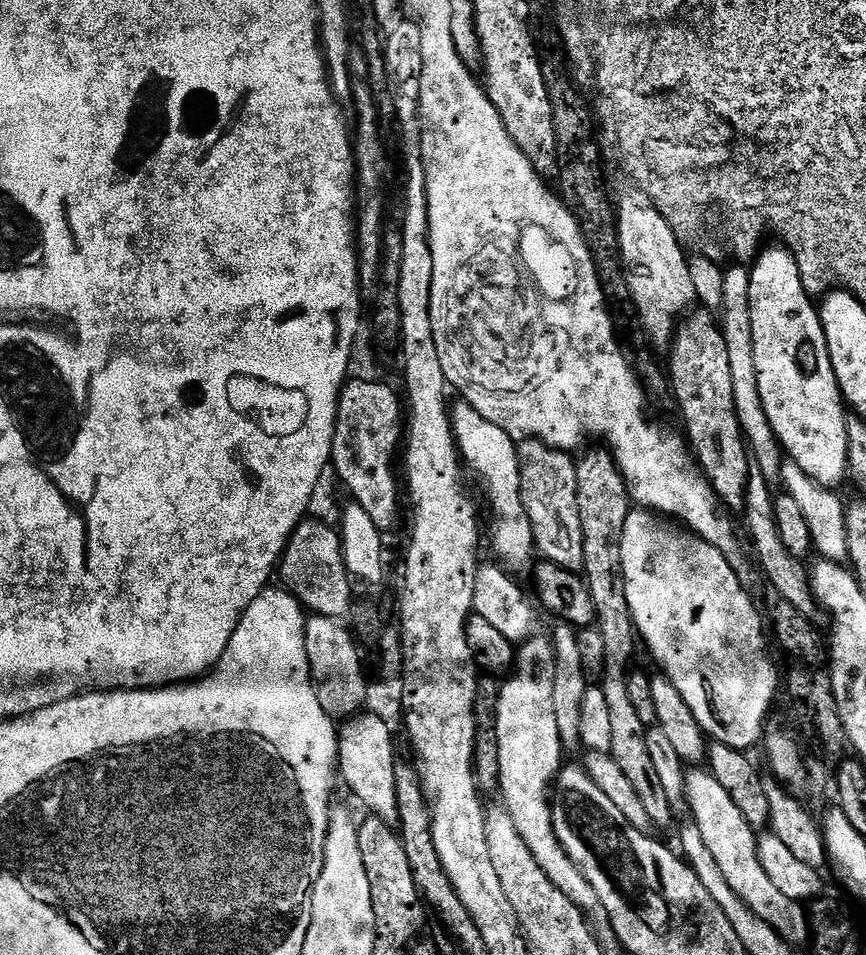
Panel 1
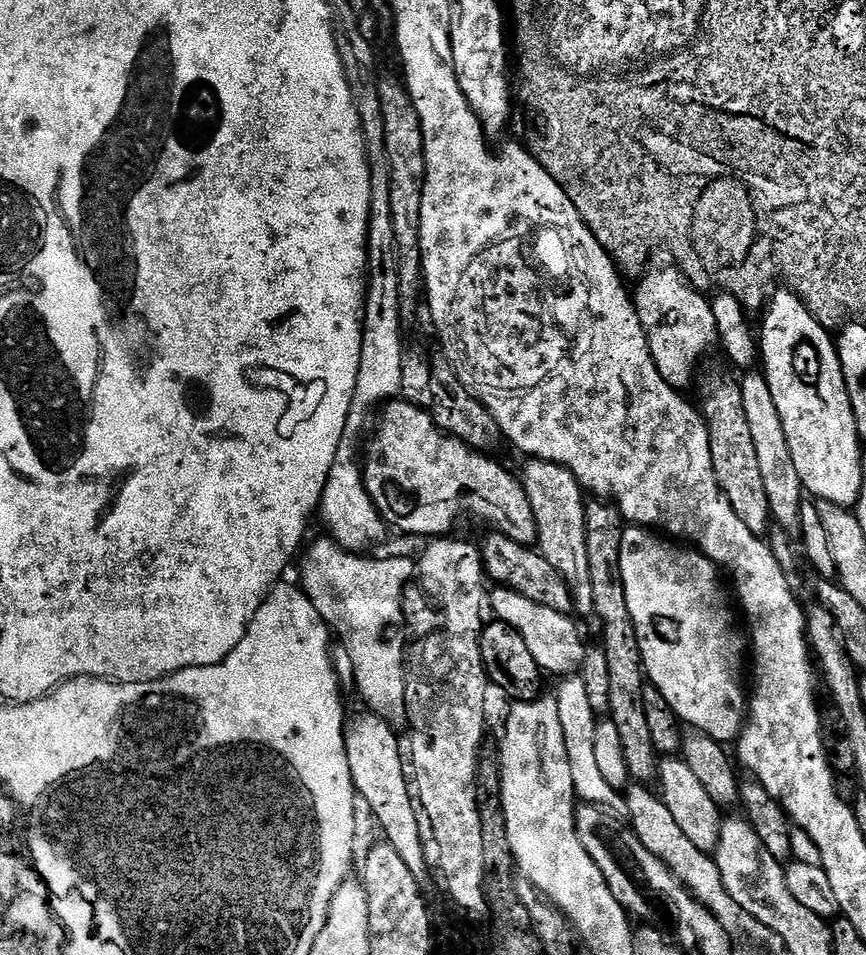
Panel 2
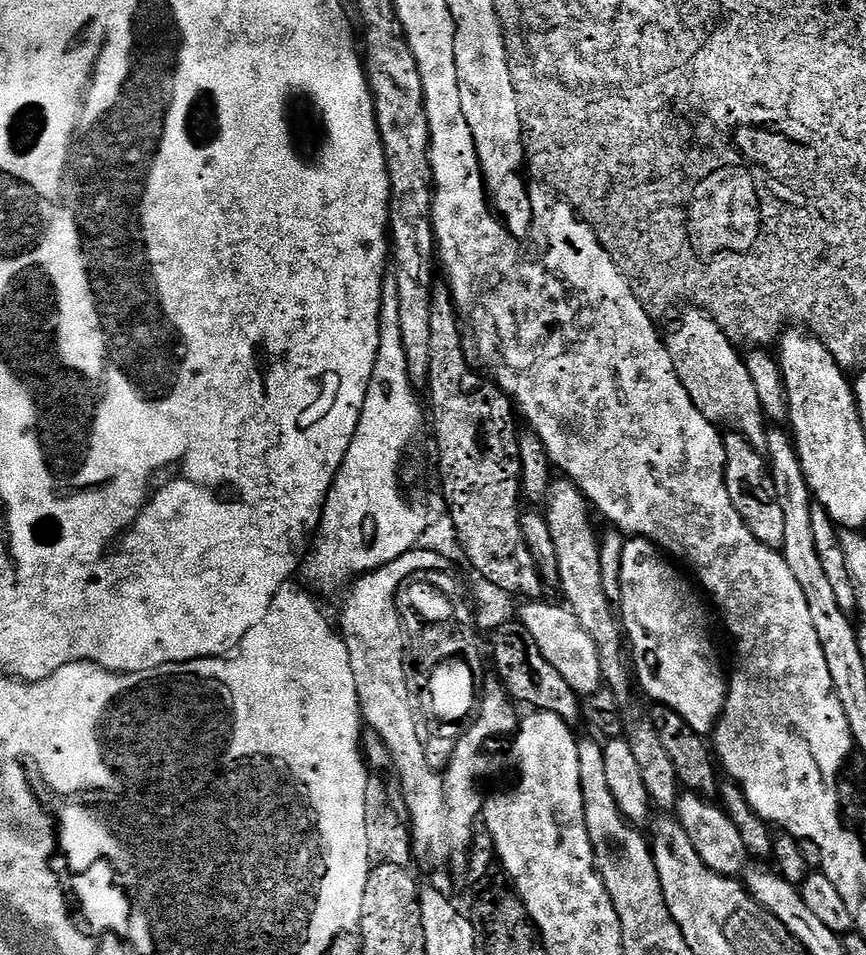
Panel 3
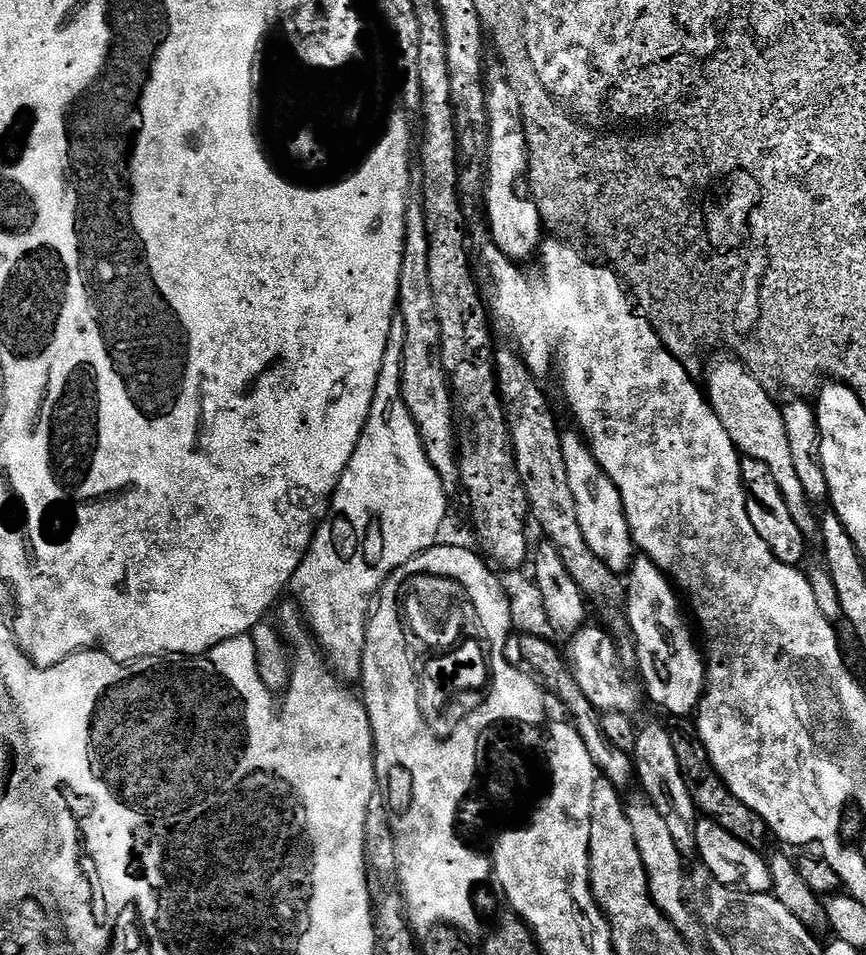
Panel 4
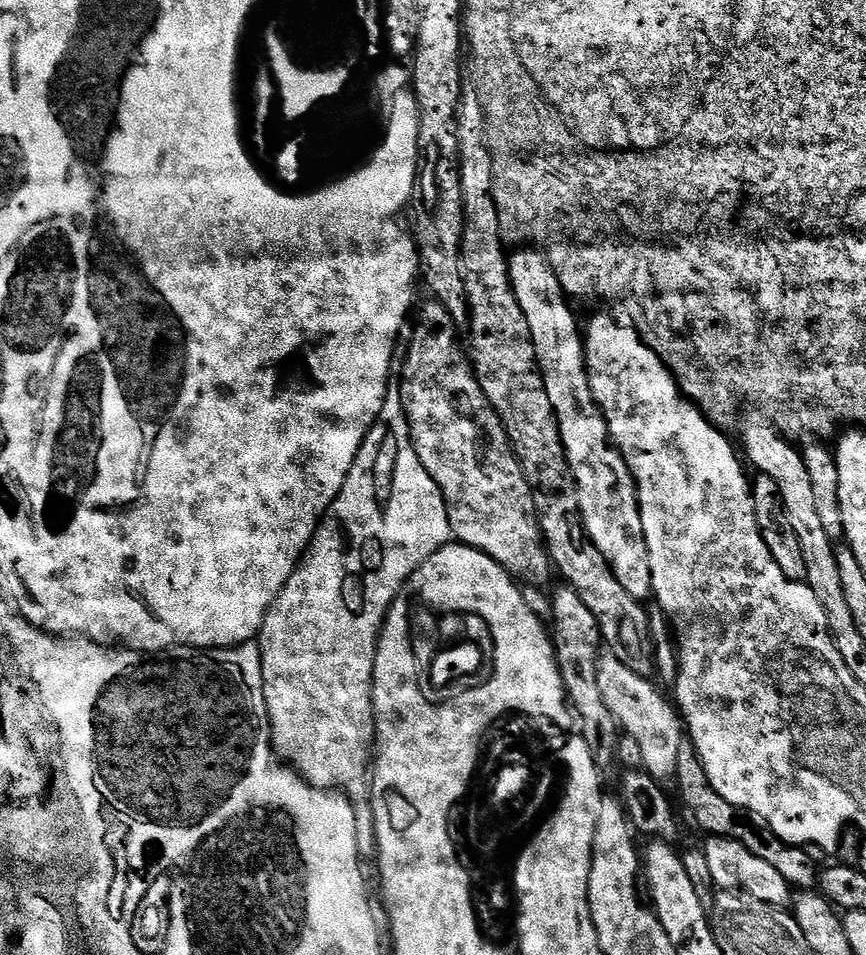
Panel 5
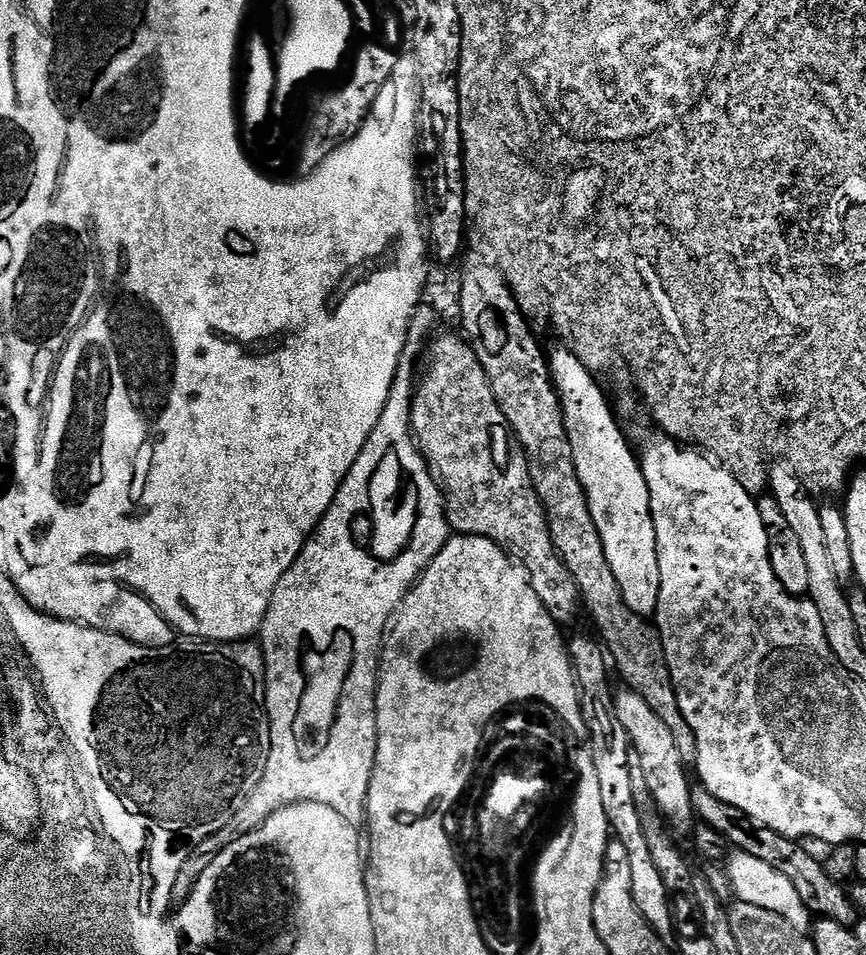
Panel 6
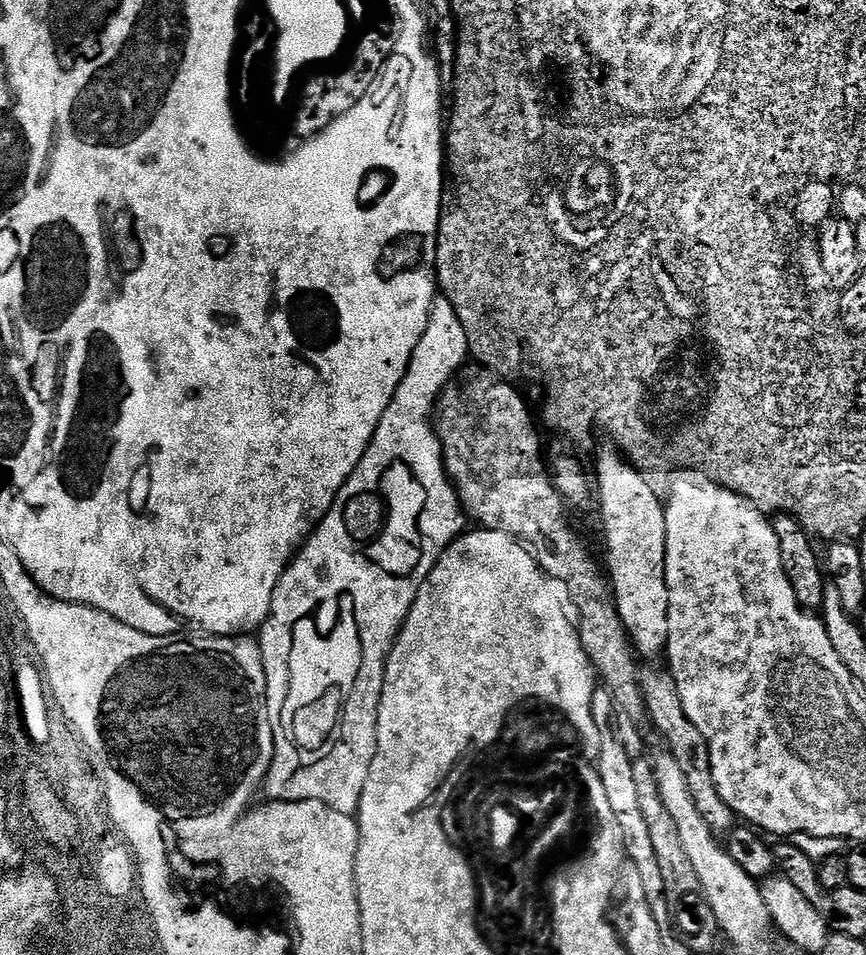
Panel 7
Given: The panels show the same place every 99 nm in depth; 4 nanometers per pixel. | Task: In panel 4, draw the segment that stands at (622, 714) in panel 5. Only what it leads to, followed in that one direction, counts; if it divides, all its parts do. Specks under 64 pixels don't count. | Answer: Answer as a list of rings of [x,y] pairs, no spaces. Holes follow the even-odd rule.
[[[585,626],[571,637],[568,653],[570,667],[583,694],[599,712],[633,715],[640,704],[640,696],[642,700],[641,689],[624,676],[626,674],[619,662],[615,637],[607,629],[601,628]]]

